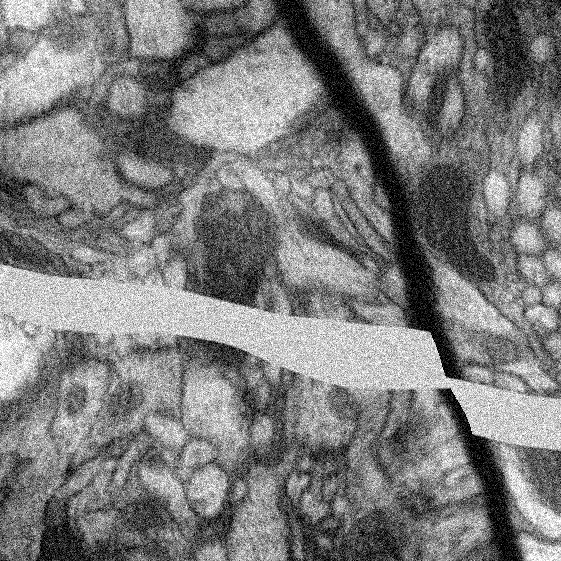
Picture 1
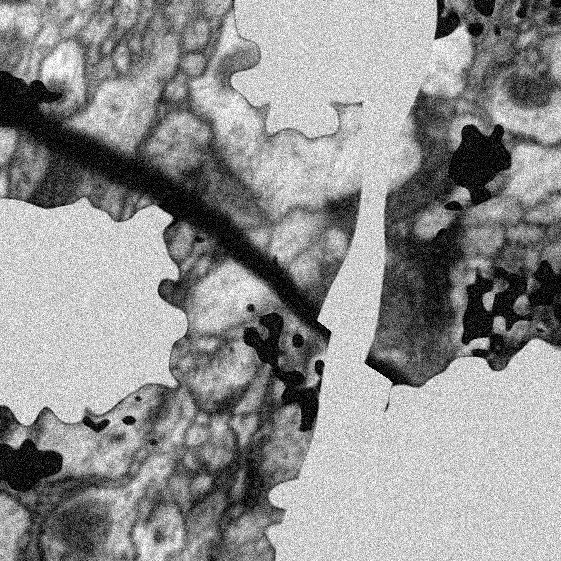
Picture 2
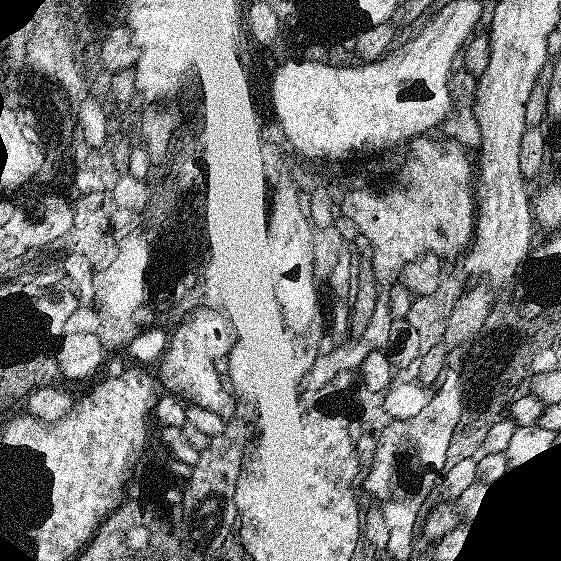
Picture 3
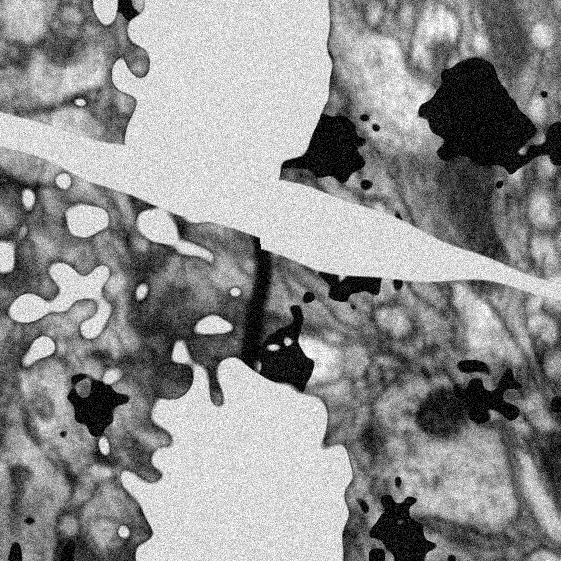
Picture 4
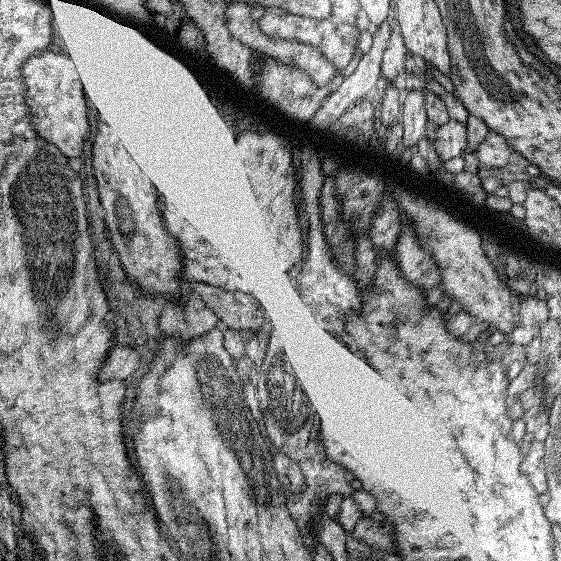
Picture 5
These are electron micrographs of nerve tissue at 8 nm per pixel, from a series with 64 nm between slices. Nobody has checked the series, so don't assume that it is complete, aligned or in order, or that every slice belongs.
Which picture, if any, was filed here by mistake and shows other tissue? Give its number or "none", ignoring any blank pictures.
5

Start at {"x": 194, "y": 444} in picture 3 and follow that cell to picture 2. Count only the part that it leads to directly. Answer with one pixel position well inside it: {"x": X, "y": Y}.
{"x": 194, "y": 437}

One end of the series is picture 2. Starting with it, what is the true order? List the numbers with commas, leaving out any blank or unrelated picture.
2, 4, 1, 3

